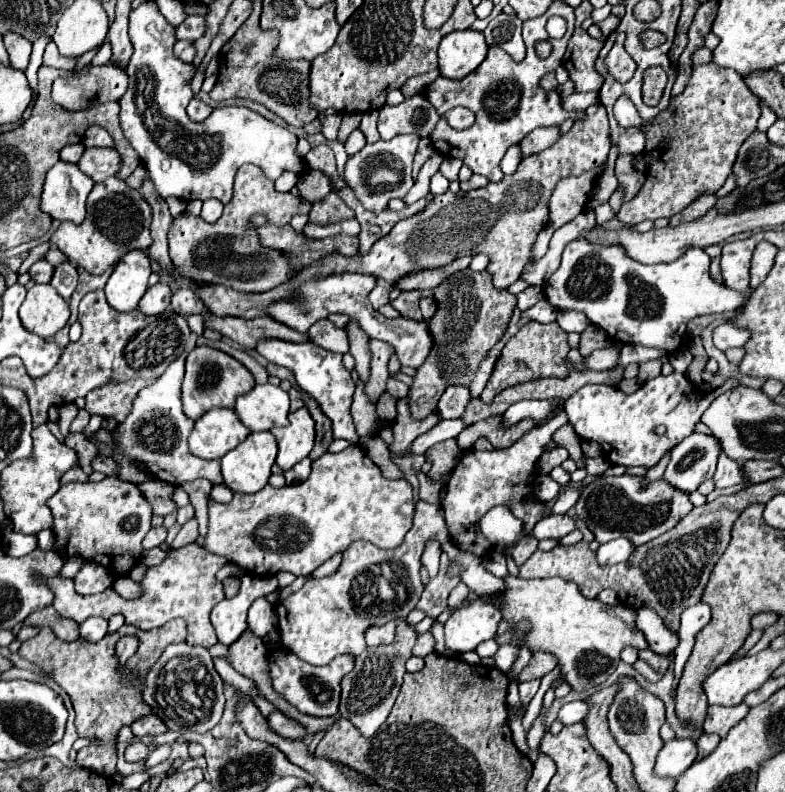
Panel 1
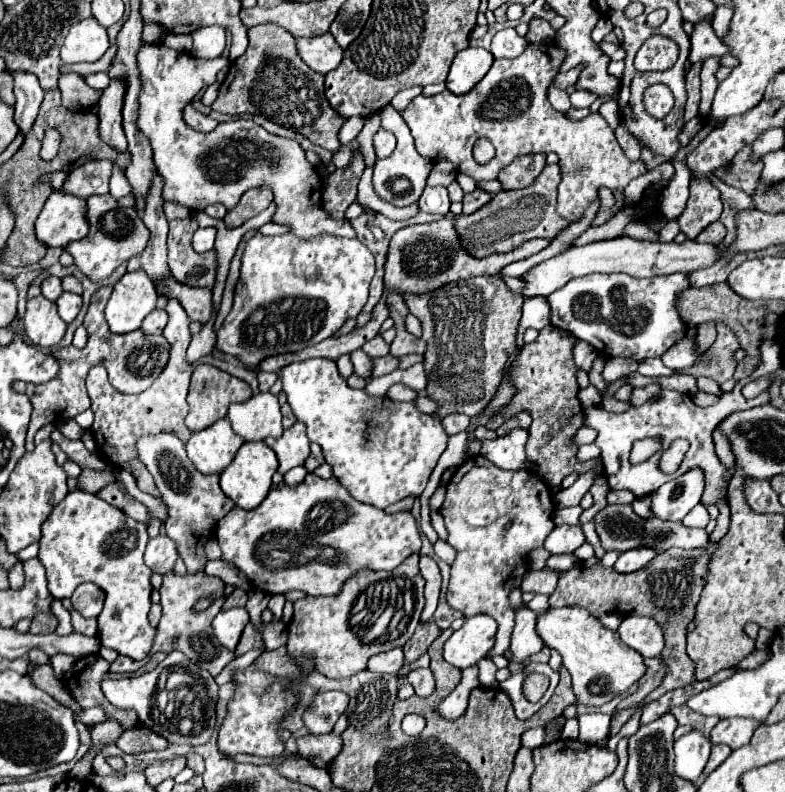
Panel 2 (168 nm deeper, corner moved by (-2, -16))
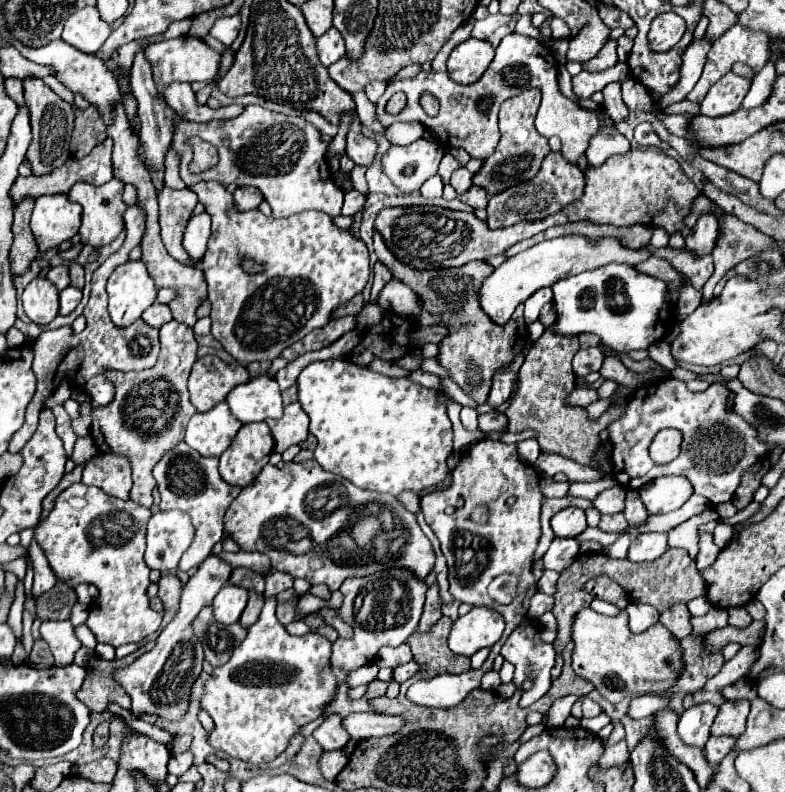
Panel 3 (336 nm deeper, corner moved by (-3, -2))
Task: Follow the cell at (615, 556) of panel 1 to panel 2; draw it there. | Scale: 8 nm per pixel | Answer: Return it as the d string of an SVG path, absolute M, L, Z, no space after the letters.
M634 548L634 550L622 552L618 562L614 564L614 570L622 572L622 574L636 572L636 570L644 568L654 556L656 556L656 552L652 552L652 548Z

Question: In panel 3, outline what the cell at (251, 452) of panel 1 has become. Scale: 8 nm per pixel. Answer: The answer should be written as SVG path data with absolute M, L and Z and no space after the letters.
M265 422L243 424L231 446L219 458L219 474L227 484L249 486L273 452L271 430Z

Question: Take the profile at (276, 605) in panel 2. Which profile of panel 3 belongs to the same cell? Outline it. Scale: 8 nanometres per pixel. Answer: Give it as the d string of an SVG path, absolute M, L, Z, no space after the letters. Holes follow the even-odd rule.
M265 598L261 618L233 650L229 662L213 670L201 698L203 710L207 710L215 722L215 730L209 734L211 746L255 764L269 762L281 754L299 726L315 720L335 694L335 678L329 666L331 642L315 632L291 636L277 620L275 606L275 598ZM275 738L277 744L283 746L281 750L275 750Z

